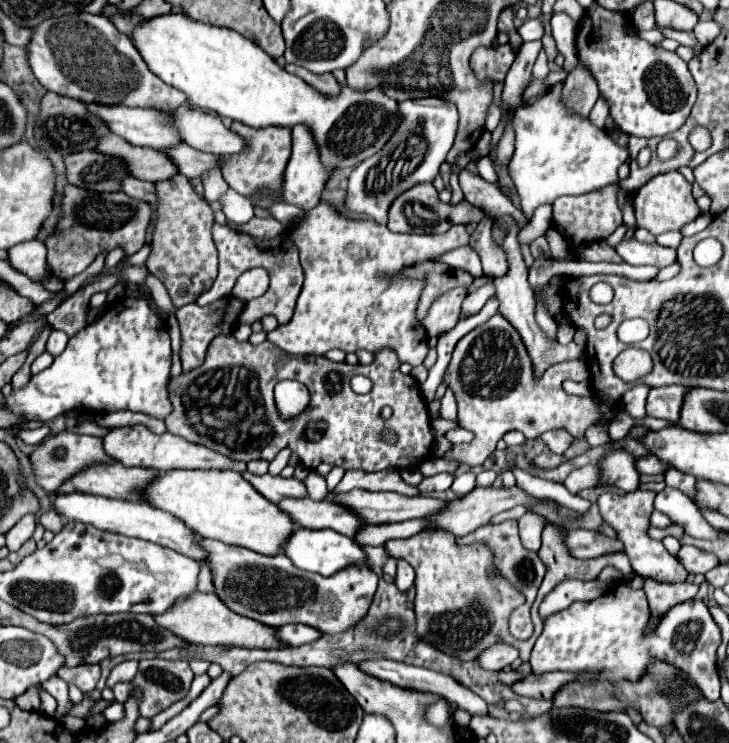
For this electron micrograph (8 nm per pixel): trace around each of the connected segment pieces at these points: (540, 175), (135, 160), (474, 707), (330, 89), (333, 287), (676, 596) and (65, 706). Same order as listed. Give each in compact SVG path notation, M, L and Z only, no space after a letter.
M563 84L549 88L549 94L535 104L525 104L525 110L517 110L511 124L515 132L515 152L509 160L509 176L519 194L521 210L531 220L533 212L541 204L551 204L565 194L587 194L601 190L609 184L619 186L617 168L629 158L627 150L613 142L607 130L591 124L589 118L577 116L571 108L565 108L561 100Z
M113 134L105 136L105 140L101 140L101 144L97 144L95 150L105 152L105 156L117 156L119 160L125 160L125 168L129 168L129 176L139 180L159 182L177 174L175 164L163 152L157 152L153 148L133 146Z
M377 658L377 660L361 660L357 664L363 672L379 678L379 680L387 680L391 684L397 684L397 686L403 686L403 688L417 688L417 690L423 690L423 692L433 692L433 694L439 694L443 698L447 698L449 702L455 702L459 708L471 712L471 714L487 714L487 702L483 698L479 698L475 692L471 692L469 688L461 686L455 678L447 676L447 674L441 674L441 672L433 672L433 670L427 670L427 668L419 668L419 666L411 666L411 664L405 664L405 662L397 662L397 660L387 660L387 658Z
M287 64L285 70L289 74L299 76L305 82L309 82L311 88L315 88L323 96L327 96L327 94L329 96L337 96L341 92L341 84L333 78L333 74L313 74L313 72L309 72L309 70L301 68L301 66L295 66L295 64Z
M321 200L293 228L293 238L301 252L305 284L293 318L269 332L269 342L295 356L323 356L333 348L343 352L357 352L361 348L377 352L391 348L401 362L409 362L413 368L423 364L429 352L427 332L415 318L423 282L405 280L401 270L465 246L469 234L463 224L435 236L395 234L373 220L347 218L339 214L335 206Z
M647 580L645 582L645 594L649 598L649 608L651 608L651 620L649 620L649 628L655 628L661 622L661 616L665 616L665 612L669 612L669 608L685 602L685 600L693 600L699 586L689 584L689 582L677 582L677 584L663 584L657 580Z
M53 676L53 678L49 678L45 684L43 684L43 688L57 700L57 714L55 714L55 718L59 720L59 718L63 718L69 710L71 710L71 702L69 702L69 696L67 696L67 684L61 680L61 678L57 678L57 676Z

